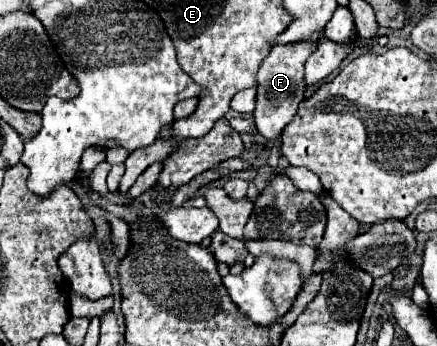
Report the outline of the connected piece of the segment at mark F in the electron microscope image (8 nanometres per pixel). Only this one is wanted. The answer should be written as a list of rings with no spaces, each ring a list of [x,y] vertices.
[[[301,41],[293,45],[275,45],[271,53],[263,59],[257,73],[257,107],[253,111],[253,119],[257,125],[257,133],[265,139],[277,139],[287,125],[295,117],[299,101],[305,97],[305,79],[303,65],[307,57],[317,49],[315,41]]]

